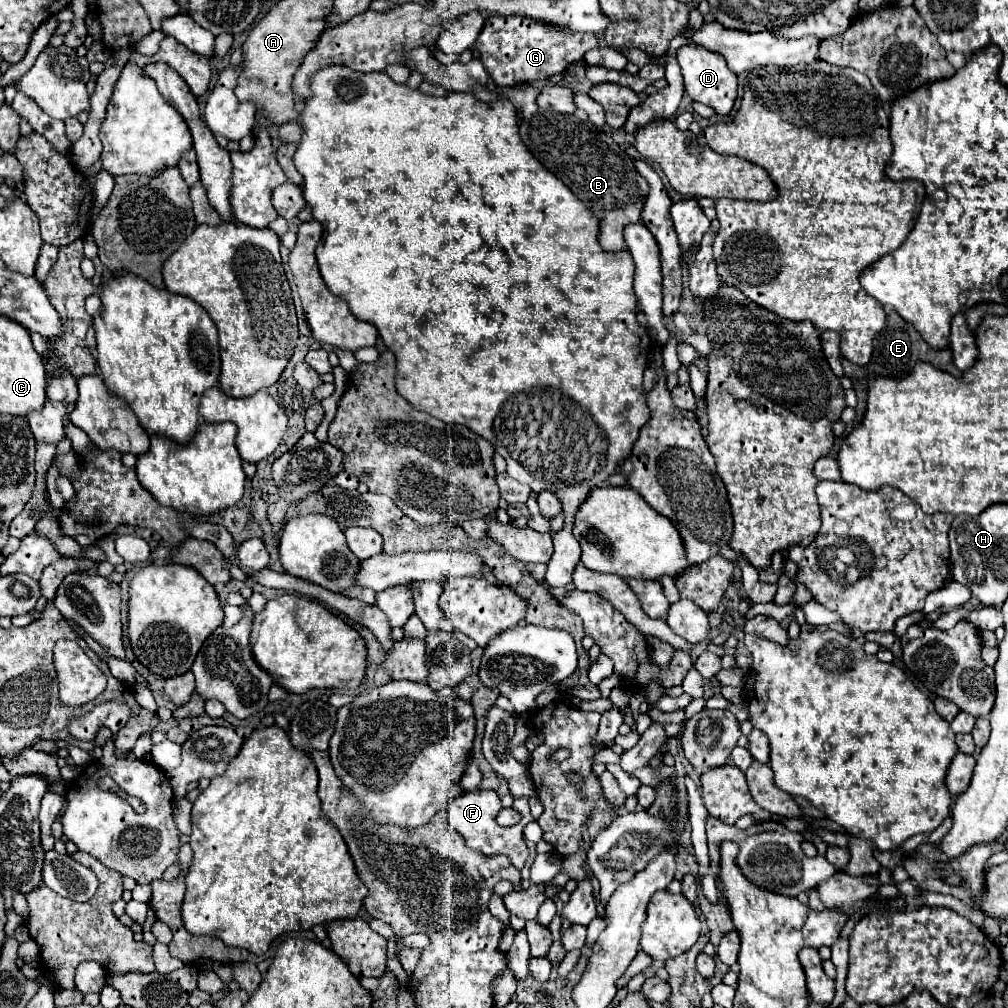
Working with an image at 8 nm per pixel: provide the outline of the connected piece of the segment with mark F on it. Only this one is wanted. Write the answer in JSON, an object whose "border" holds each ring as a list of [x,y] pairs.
{"border":[[[477,789],[477,791],[467,791],[461,793],[449,807],[449,823],[453,825],[455,831],[459,831],[465,837],[467,847],[481,851],[485,855],[507,855],[511,859],[511,863],[517,869],[523,869],[525,859],[529,855],[529,849],[525,847],[525,837],[523,837],[524,827],[533,821],[531,811],[529,811],[529,803],[527,799],[519,799],[513,803],[513,807],[521,813],[521,821],[518,826],[514,825],[512,828],[499,827],[495,823],[495,815],[501,811],[501,799],[497,795],[497,791],[493,789]]]}

